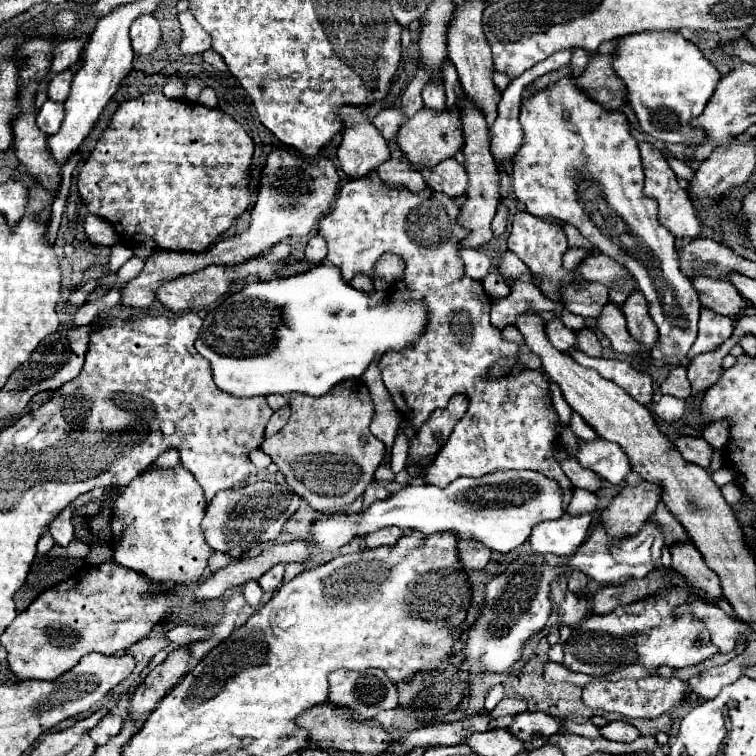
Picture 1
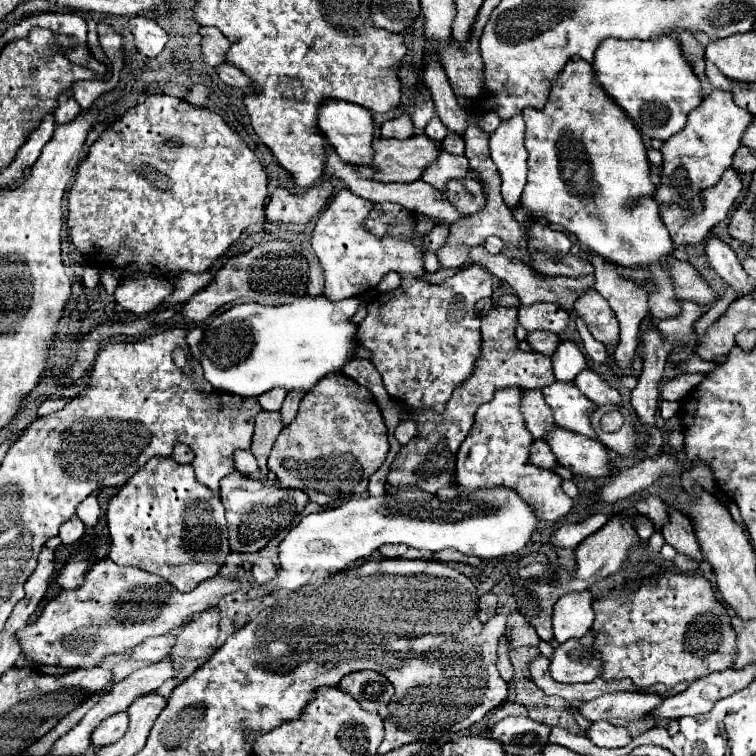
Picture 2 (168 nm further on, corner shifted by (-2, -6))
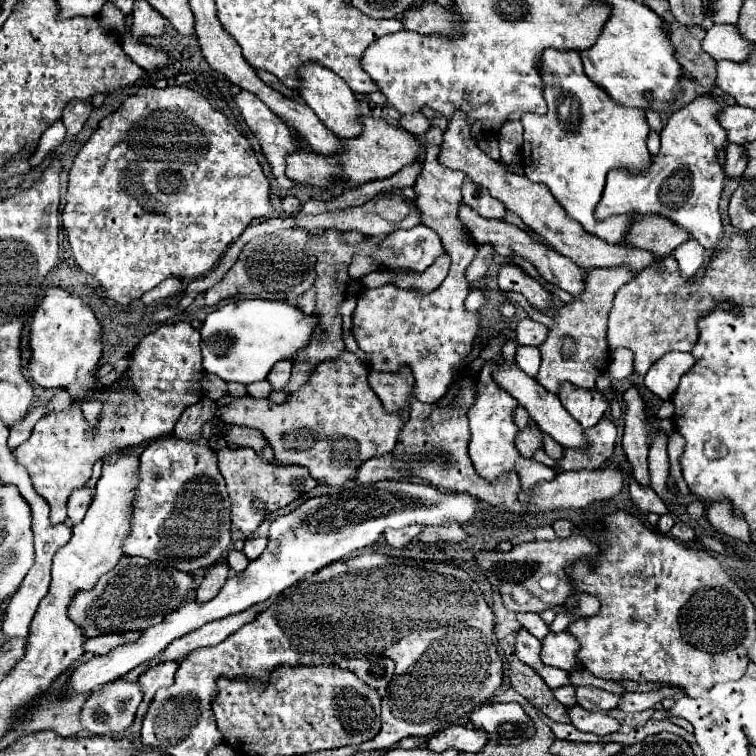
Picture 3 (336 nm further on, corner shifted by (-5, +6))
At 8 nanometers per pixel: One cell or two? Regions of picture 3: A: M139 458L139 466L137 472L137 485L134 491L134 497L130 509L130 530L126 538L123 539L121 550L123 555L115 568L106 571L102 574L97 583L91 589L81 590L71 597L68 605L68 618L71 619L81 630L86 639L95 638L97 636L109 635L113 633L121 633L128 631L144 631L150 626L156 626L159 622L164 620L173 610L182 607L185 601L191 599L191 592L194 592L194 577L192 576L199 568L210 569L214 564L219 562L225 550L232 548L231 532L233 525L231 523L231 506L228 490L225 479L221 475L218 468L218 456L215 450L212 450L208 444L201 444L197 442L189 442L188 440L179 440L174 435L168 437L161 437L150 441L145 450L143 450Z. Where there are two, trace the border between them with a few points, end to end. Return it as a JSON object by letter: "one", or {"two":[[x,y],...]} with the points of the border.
{"A":{"two":[[124,555],[141,556],[154,562],[162,562],[191,575]]}}

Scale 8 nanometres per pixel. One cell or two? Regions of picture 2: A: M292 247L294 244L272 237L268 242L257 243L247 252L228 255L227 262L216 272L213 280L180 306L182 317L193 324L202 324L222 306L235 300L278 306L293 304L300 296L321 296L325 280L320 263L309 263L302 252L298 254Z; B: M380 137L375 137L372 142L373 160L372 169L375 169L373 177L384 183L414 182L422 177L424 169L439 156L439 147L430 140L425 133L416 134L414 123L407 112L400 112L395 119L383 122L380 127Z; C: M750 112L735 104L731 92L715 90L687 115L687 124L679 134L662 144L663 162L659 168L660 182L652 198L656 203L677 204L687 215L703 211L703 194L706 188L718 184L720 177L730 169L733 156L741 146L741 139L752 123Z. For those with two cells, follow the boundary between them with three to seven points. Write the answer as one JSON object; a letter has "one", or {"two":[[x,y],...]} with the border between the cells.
{"A":{"two":[[311,263],[307,273],[308,294]]},"B":{"two":[[415,134],[405,139],[380,137]]},"C":"one"}

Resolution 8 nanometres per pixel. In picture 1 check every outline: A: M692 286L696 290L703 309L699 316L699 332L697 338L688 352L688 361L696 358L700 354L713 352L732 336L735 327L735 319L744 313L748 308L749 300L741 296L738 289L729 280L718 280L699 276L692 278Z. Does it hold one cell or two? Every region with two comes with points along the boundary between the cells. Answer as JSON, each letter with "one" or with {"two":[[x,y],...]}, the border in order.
{"A":{"two":[[703,307],[728,315],[734,319]]}}

